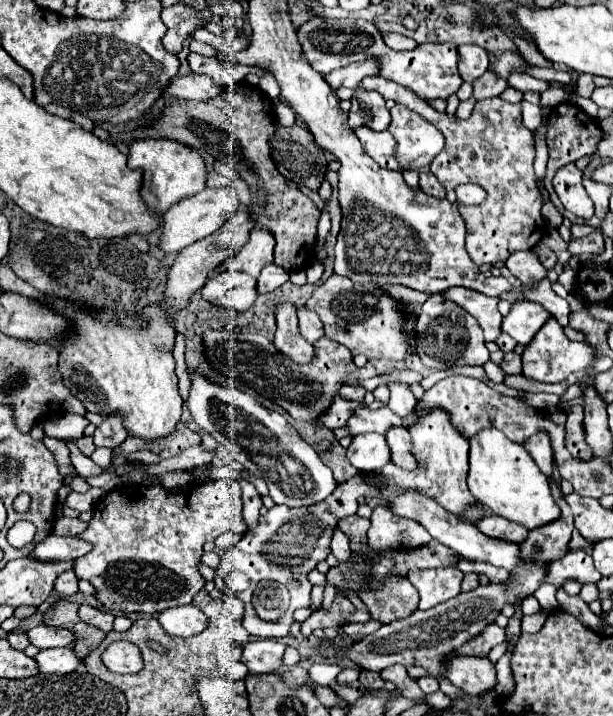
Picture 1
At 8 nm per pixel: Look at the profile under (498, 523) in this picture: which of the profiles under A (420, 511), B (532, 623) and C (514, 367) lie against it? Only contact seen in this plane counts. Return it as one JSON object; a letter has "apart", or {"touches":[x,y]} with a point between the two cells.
{"A":{"touches":[494,537]},"B":"apart","C":"apart"}

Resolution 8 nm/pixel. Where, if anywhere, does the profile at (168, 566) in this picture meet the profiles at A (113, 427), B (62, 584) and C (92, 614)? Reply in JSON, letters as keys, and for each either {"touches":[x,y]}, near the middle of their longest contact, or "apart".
{"A":"apart","B":{"touches":[75,574]},"C":{"touches":[109,610]}}

